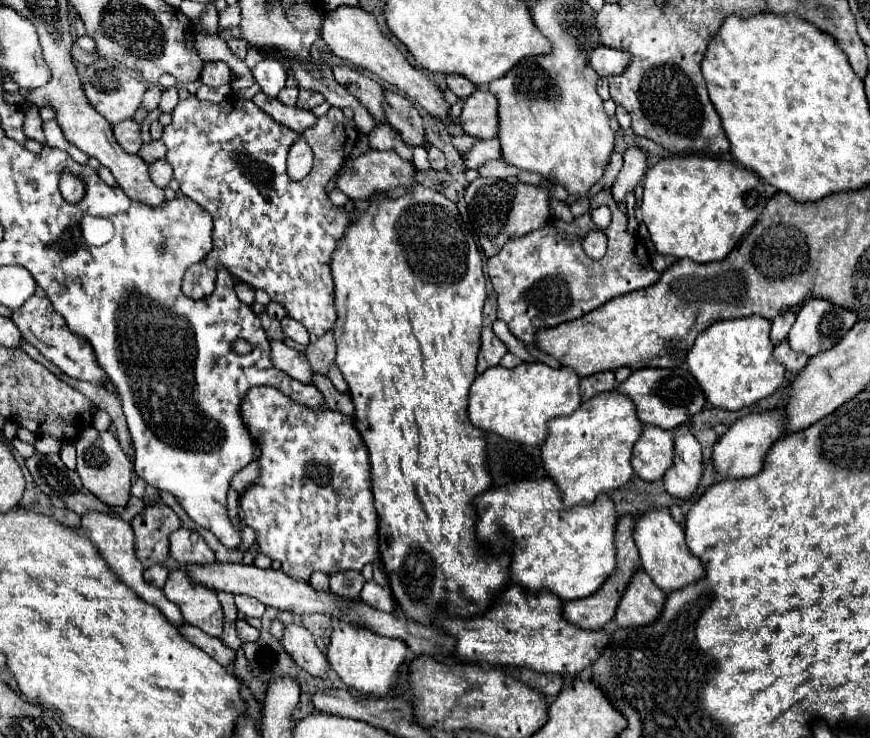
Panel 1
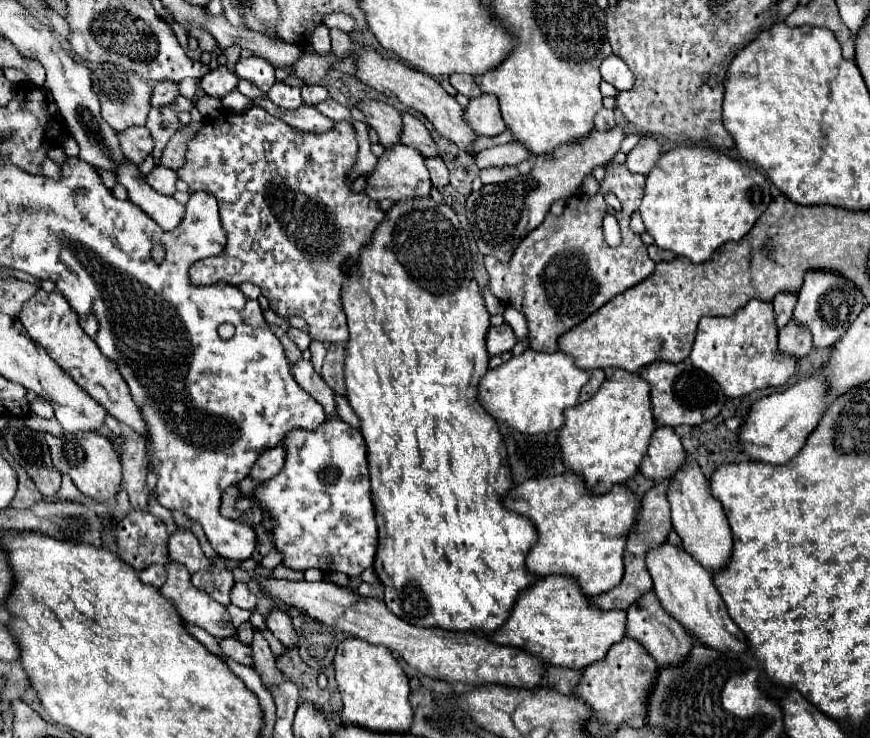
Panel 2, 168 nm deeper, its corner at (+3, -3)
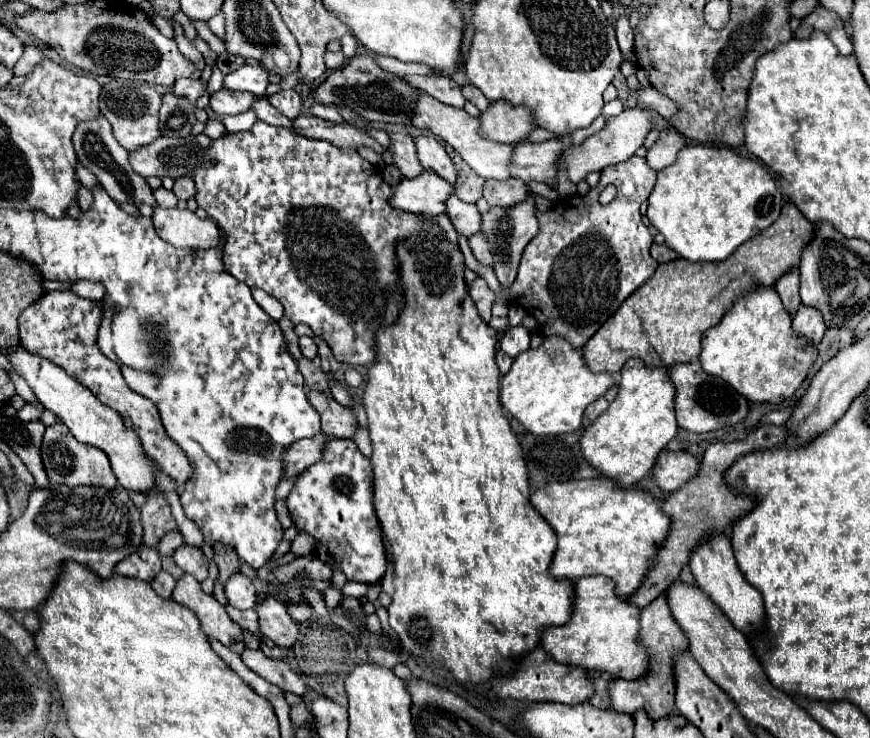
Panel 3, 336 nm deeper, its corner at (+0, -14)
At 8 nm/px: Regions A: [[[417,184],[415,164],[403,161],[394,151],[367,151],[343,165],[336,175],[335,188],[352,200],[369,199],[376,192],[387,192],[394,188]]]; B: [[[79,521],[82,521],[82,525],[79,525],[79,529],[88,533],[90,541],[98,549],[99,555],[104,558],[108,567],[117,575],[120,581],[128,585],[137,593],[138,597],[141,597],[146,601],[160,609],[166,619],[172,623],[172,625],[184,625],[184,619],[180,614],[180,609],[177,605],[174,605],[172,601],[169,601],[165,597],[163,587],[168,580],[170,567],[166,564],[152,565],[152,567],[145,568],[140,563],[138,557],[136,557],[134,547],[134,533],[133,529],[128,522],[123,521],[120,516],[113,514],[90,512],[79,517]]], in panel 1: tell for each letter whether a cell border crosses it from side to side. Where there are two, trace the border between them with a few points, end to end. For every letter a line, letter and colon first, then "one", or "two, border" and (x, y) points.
A: one
B: two, border (145, 568), (142, 571), (142, 577), (149, 584), (162, 588)

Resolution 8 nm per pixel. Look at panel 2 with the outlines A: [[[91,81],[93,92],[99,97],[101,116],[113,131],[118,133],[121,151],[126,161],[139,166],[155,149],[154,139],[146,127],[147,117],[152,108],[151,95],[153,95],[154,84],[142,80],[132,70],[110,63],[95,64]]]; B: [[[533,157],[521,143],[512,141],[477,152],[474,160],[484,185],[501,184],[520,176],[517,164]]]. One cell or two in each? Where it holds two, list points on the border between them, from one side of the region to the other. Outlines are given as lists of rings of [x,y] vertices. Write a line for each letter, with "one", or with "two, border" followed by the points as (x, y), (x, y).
A: two, border (145, 126), (132, 126), (118, 133)
B: two, border (515, 166), (502, 165), (480, 169)

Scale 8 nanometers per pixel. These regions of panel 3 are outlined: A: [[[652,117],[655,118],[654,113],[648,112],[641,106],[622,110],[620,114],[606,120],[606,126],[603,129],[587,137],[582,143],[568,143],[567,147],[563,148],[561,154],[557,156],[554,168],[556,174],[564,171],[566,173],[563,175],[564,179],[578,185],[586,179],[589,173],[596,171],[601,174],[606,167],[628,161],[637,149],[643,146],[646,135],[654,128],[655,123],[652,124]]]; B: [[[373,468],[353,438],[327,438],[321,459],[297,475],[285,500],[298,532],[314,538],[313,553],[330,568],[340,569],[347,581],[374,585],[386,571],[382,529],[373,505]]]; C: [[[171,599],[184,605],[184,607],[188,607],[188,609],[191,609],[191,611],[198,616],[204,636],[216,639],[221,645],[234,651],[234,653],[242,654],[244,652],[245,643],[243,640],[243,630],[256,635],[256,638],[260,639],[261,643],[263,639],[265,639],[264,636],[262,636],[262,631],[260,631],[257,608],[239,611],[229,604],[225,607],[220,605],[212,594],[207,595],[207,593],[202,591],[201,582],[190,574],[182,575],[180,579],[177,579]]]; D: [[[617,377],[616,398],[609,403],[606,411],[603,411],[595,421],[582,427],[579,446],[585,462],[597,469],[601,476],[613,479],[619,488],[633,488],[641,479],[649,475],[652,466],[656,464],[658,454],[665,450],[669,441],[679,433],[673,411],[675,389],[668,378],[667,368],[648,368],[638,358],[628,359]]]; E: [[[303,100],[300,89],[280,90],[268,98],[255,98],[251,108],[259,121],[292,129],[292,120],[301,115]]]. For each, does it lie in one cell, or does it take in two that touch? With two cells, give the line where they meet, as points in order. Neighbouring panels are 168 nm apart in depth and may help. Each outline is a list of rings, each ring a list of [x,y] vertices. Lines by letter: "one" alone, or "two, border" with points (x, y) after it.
A: one
B: one
C: two, border (225, 607), (227, 614), (243, 629)
D: one
E: two, border (267, 98), (279, 112), (291, 120)

